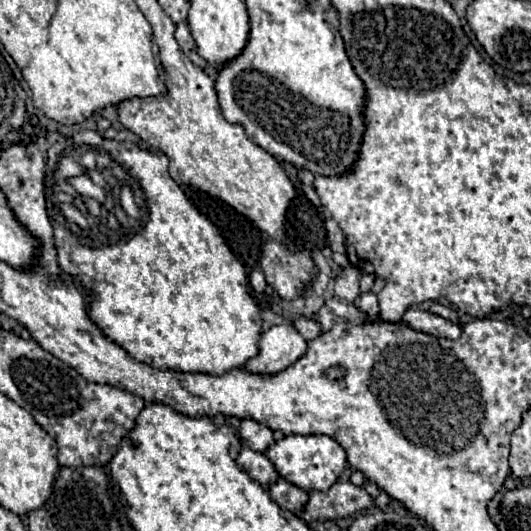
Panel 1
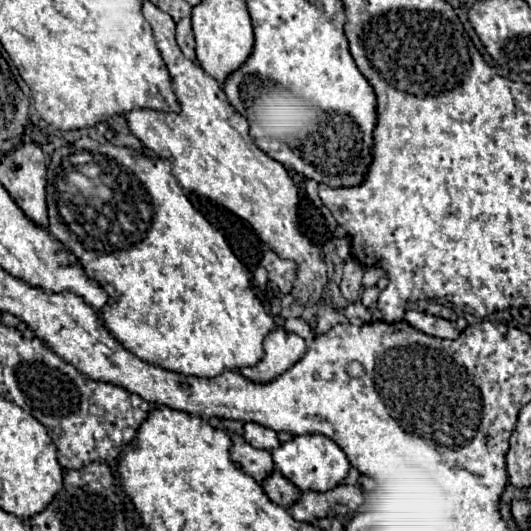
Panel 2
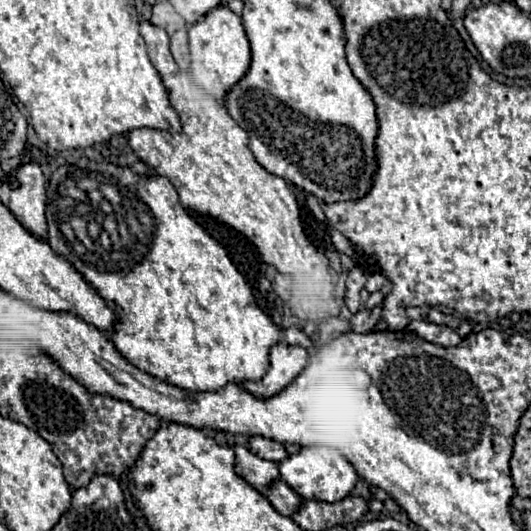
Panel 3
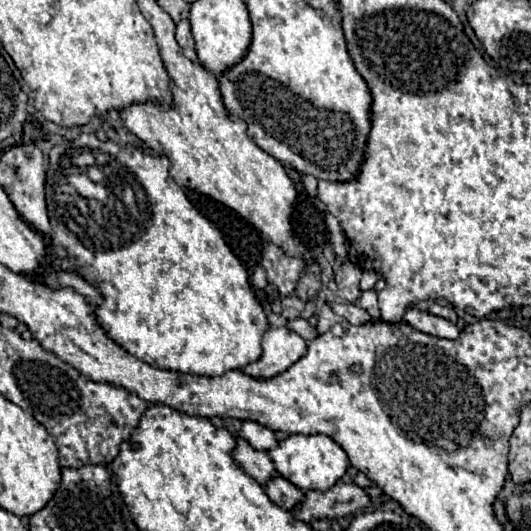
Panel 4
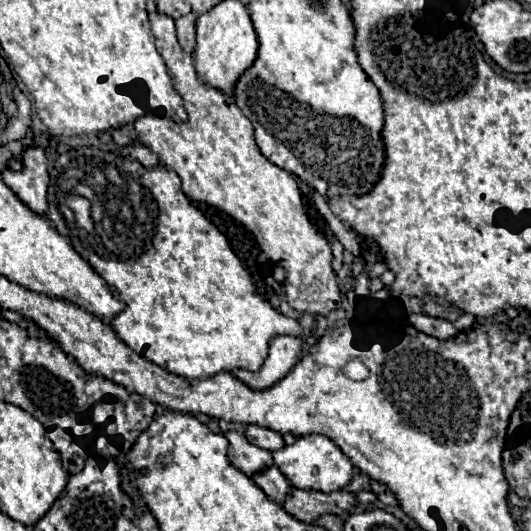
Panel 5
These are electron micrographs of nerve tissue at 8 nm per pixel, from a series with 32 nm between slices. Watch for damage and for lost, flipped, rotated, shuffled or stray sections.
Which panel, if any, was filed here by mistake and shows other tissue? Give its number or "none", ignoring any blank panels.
none

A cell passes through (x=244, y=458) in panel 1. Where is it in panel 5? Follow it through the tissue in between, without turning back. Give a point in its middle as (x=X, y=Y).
(x=249, y=459)

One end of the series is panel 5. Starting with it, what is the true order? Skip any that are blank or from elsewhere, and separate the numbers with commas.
5, 3, 2, 4, 1

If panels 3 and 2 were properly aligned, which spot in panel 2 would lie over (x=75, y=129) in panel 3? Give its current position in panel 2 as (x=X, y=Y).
(x=78, y=112)

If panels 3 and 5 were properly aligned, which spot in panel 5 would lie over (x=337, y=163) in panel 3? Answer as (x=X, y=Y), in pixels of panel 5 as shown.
(x=339, y=153)

